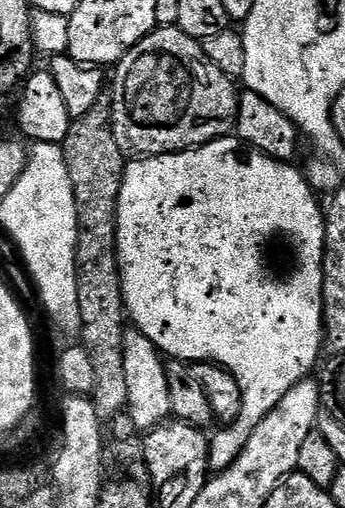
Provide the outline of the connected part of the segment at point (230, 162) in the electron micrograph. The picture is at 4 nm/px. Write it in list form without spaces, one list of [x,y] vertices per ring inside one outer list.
[[[230,134],[203,144],[200,148],[188,148],[185,152],[172,152],[162,156],[133,158],[125,165],[121,193],[117,203],[117,261],[121,267],[121,289],[125,299],[125,311],[132,327],[150,340],[158,353],[182,362],[219,364],[237,377],[241,391],[241,413],[236,421],[230,423],[222,432],[209,436],[210,473],[226,472],[239,458],[247,446],[251,434],[283,402],[283,394],[306,379],[313,367],[318,367],[322,359],[325,338],[325,307],[323,306],[323,274],[325,273],[325,212],[320,204],[318,193],[308,182],[306,173],[292,163],[273,160],[257,152]]]

